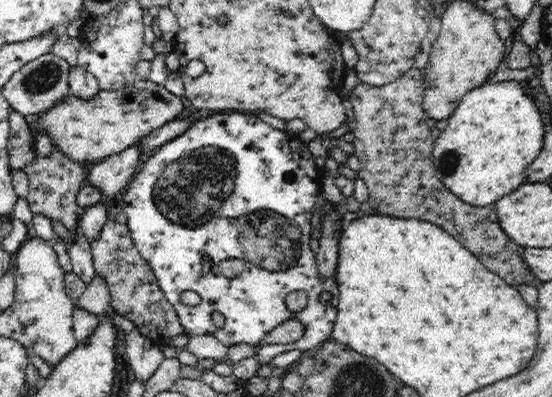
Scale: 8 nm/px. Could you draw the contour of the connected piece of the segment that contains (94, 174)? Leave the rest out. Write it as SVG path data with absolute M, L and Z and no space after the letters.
M138 140L133 145L129 146L113 156L108 156L100 163L89 167L88 180L91 186L99 186L104 191L104 202L100 204L106 204L110 198L115 196L119 192L125 191L127 182L131 182L136 176L137 166L141 162L141 156L143 156L143 141Z

